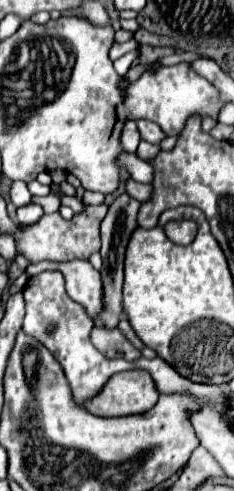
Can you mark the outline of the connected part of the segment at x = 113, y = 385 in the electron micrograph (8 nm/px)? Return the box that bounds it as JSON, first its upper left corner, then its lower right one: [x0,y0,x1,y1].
[84,370,158,416]

